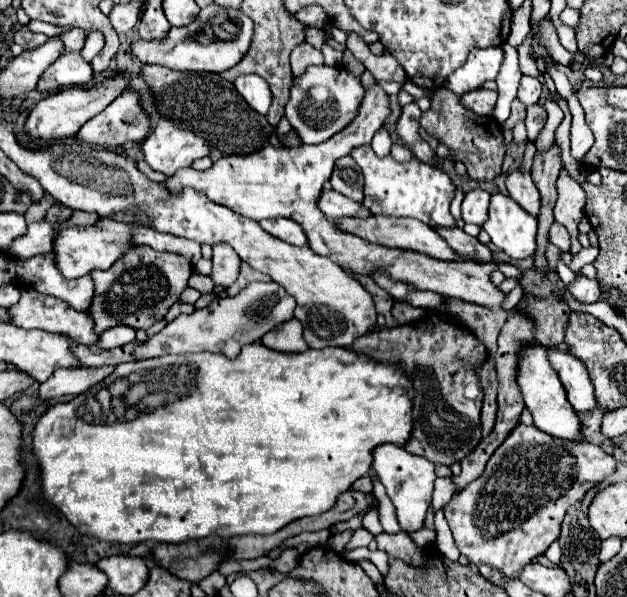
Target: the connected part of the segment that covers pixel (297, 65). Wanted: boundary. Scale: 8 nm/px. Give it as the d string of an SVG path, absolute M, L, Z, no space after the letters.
M301 42L301 44L291 52L293 76L301 76L309 64L323 64L323 54L321 54L321 50L313 48L309 42Z

